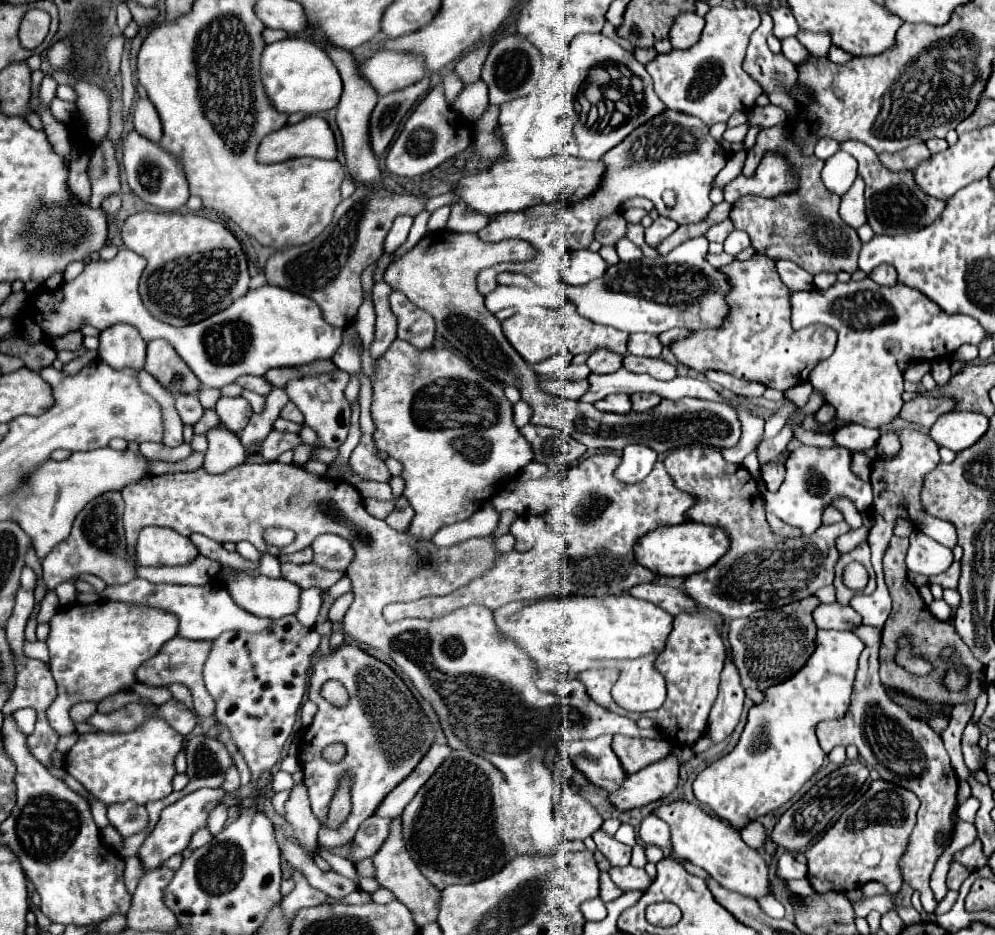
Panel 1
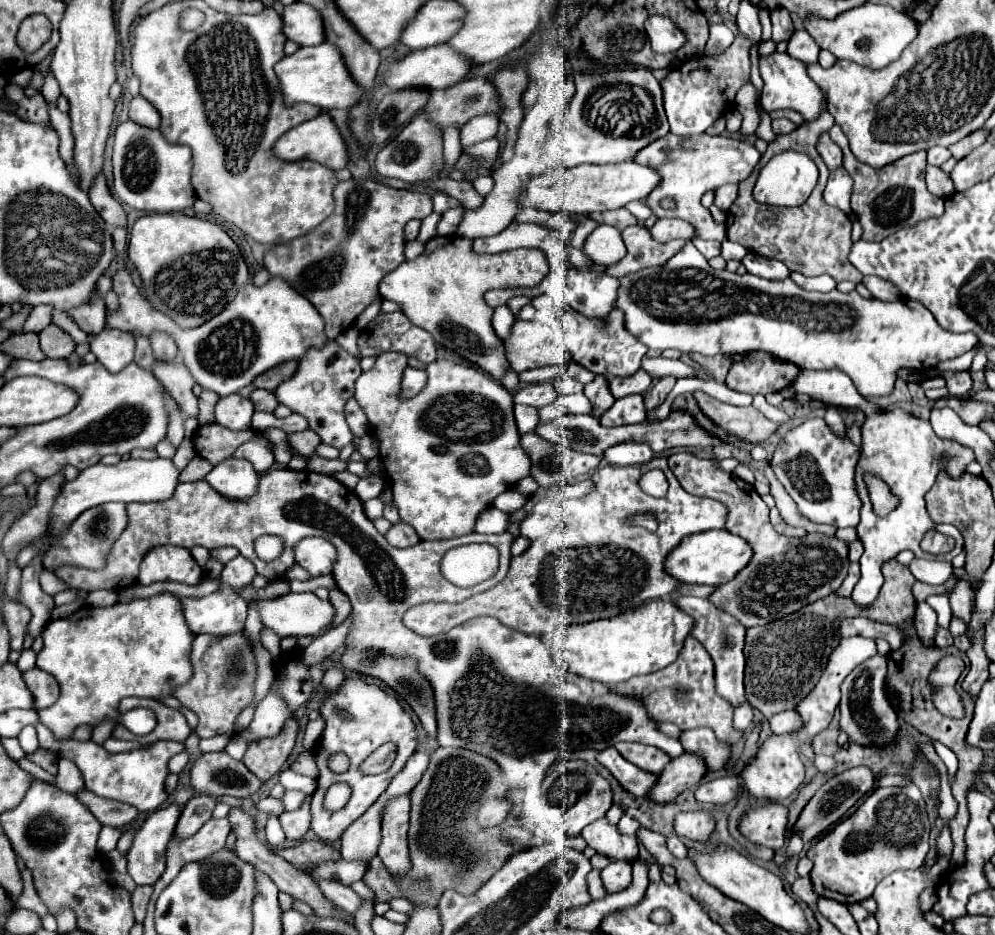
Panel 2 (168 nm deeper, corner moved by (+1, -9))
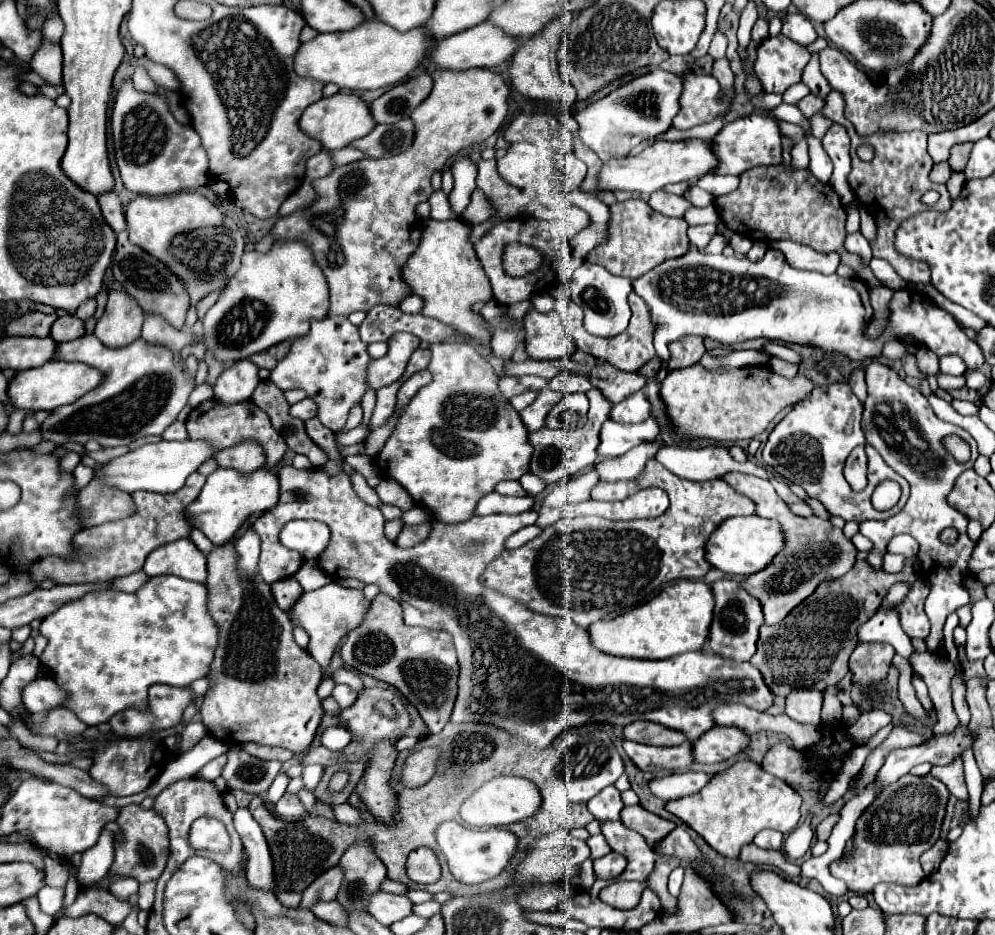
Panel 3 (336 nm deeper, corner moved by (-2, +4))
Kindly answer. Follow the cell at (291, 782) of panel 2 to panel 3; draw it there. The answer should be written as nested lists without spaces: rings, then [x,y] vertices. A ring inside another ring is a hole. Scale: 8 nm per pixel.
[[[308,764],[308,766],[304,766],[304,770],[302,770],[302,780],[304,780],[304,786],[308,788],[308,790],[314,790],[316,788],[316,784],[318,784],[318,780],[320,780],[320,776],[322,776],[322,766],[318,766],[318,764]]]

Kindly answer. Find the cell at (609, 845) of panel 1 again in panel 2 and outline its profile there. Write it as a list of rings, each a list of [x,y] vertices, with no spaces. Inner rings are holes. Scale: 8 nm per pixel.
[[[607,817],[597,819],[595,823],[589,823],[581,835],[585,837],[587,845],[593,847],[597,853],[607,855],[611,859],[621,859],[621,861],[633,861],[639,855],[637,847],[637,837],[623,835],[617,825],[611,825]]]

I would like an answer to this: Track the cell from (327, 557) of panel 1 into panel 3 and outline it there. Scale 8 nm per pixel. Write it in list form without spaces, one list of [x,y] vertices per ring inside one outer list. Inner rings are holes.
[[[292,520],[280,532],[280,542],[290,550],[300,552],[306,560],[318,558],[330,542],[330,530],[316,520]]]

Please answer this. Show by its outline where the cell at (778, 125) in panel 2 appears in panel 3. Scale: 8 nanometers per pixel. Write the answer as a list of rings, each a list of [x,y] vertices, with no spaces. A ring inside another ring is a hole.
[[[804,134],[804,138],[801,142],[796,144],[791,151],[792,156],[792,166],[794,168],[802,169],[807,168],[809,165],[809,154],[808,154],[808,144],[806,139],[806,134]]]

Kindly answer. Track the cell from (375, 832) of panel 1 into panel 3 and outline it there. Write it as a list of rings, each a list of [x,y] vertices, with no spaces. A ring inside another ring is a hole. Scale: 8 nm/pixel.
[[[334,866],[332,870],[326,870],[324,874],[320,874],[320,878],[316,878],[316,882],[312,882],[312,886],[308,886],[304,890],[300,906],[310,908],[310,904],[318,898],[320,900],[334,900],[342,882],[344,882],[344,872],[338,866]]]

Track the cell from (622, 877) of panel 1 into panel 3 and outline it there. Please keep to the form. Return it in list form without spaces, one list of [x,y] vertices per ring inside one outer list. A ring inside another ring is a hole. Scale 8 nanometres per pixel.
[[[610,852],[598,860],[594,860],[594,872],[596,872],[596,878],[618,878],[622,872],[624,872],[624,866],[626,866],[626,858],[618,852]]]

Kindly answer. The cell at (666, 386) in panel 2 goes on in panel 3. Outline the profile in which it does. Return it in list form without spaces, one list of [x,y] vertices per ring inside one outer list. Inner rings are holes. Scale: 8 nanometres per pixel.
[[[680,338],[672,342],[670,346],[670,360],[668,360],[668,372],[676,368],[688,368],[696,364],[704,352],[702,338]]]

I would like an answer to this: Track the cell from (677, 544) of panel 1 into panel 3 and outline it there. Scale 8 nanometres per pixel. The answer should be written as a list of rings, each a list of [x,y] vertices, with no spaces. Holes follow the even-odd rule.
[[[740,516],[724,520],[706,542],[706,558],[708,564],[716,570],[722,570],[732,576],[748,576],[760,572],[770,564],[770,560],[782,548],[782,532],[776,520],[766,520],[758,516]]]

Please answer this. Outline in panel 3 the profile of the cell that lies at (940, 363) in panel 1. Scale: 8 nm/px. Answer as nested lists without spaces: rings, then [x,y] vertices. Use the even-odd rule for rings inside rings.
[[[928,348],[918,350],[914,356],[916,356],[918,370],[920,370],[924,376],[928,376],[928,374],[934,374],[934,376],[936,376],[936,374],[940,372],[940,368],[938,368],[938,358],[936,358],[936,354],[930,352]]]

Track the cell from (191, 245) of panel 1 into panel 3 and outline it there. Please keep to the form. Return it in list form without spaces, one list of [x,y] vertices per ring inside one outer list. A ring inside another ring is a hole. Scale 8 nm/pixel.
[[[178,192],[172,196],[136,196],[126,208],[126,224],[130,242],[164,262],[164,266],[168,266],[168,270],[172,270],[172,274],[184,282],[192,304],[210,292],[224,290],[240,268],[244,238],[238,226],[198,192]]]

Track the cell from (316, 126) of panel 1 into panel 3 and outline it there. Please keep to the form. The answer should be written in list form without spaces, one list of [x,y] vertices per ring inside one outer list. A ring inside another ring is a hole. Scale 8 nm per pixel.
[[[338,92],[330,98],[322,98],[318,102],[314,102],[312,106],[308,106],[298,122],[300,130],[304,130],[304,134],[308,134],[310,138],[320,140],[320,144],[324,146],[324,150],[332,152],[332,150],[340,150],[346,148],[348,144],[352,144],[354,140],[366,136],[374,126],[374,118],[368,110],[368,106],[356,96],[356,94],[346,94],[346,92]]]

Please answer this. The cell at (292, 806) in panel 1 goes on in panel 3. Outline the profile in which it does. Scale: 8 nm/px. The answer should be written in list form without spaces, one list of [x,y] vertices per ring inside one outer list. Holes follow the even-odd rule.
[[[284,794],[284,796],[278,800],[278,804],[274,806],[274,812],[276,812],[280,818],[290,820],[290,822],[300,820],[300,818],[306,816],[306,808],[304,808],[304,804],[298,800],[296,794]]]

